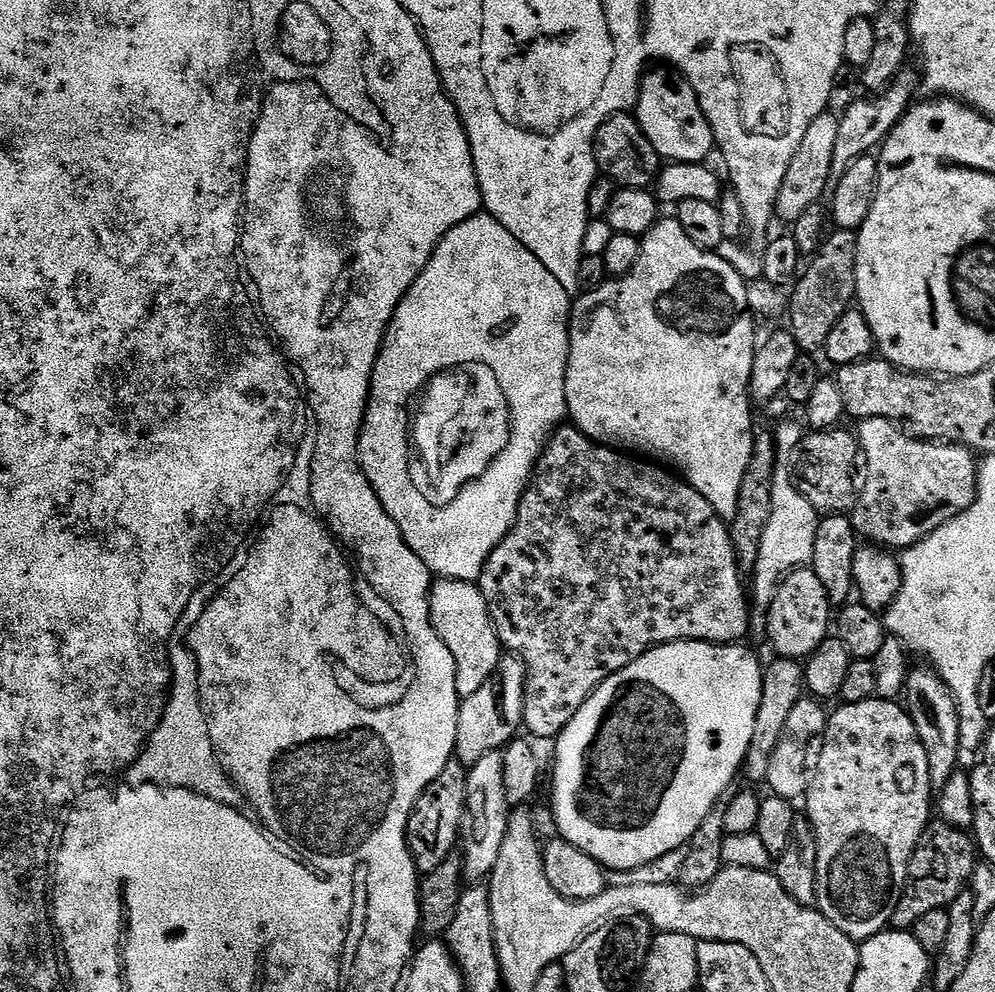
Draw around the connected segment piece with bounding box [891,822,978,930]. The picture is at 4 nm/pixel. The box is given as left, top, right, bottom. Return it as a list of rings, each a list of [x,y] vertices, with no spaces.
[[[943,822],[929,823],[908,863],[904,893],[892,915],[891,927],[910,930],[914,922],[918,922],[918,918],[923,918],[929,910],[947,908],[960,892],[969,887],[968,879],[976,872],[976,860],[978,849],[975,839],[965,829]]]

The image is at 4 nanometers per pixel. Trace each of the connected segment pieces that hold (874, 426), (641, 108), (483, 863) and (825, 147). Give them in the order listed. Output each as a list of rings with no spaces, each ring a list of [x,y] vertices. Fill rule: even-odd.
[[[886,418],[859,421],[854,433],[864,462],[864,485],[863,482],[859,485],[858,499],[850,516],[857,537],[864,539],[865,536],[865,541],[888,550],[903,550],[919,540],[925,540],[938,526],[962,514],[974,502],[978,456],[971,448],[921,440],[905,431],[899,423]]]
[[[656,66],[645,71],[640,82],[634,115],[642,126],[650,146],[658,150],[665,161],[673,164],[702,164],[714,152],[712,127],[696,97],[695,90],[681,72],[668,66]]]
[[[503,751],[491,752],[468,768],[468,801],[459,838],[464,857],[464,879],[468,882],[484,882],[491,877],[494,866],[498,866],[498,854],[506,838],[510,805],[502,775],[503,757]]]
[[[824,110],[824,113],[813,115],[810,126],[806,126],[806,134],[802,134],[802,142],[798,142],[798,150],[794,150],[794,158],[790,158],[790,170],[786,170],[786,178],[782,178],[782,188],[778,190],[776,199],[776,216],[779,219],[794,222],[810,210],[810,206],[820,204],[820,195],[829,191],[830,162],[834,160],[834,145],[838,138],[839,115]]]

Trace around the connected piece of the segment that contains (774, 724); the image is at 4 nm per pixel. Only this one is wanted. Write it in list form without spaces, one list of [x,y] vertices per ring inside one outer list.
[[[783,658],[773,659],[772,665],[764,668],[764,685],[762,686],[762,702],[758,702],[758,714],[754,718],[754,735],[750,737],[750,746],[744,759],[743,775],[748,775],[756,784],[763,785],[768,779],[770,758],[774,758],[774,750],[784,736],[786,722],[790,719],[794,706],[805,699],[804,664]]]

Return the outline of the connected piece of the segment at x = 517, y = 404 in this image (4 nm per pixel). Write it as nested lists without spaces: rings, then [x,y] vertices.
[[[477,214],[466,222],[454,226],[440,240],[426,270],[418,274],[414,286],[402,298],[372,371],[372,388],[368,392],[368,405],[364,411],[364,424],[360,427],[360,469],[370,482],[378,502],[394,518],[402,538],[422,558],[428,571],[446,580],[479,581],[493,550],[506,538],[516,520],[516,511],[524,490],[532,478],[532,472],[540,461],[540,453],[548,443],[548,437],[565,423],[568,416],[566,402],[566,366],[568,365],[568,323],[572,320],[570,293],[498,222],[493,216]]]

